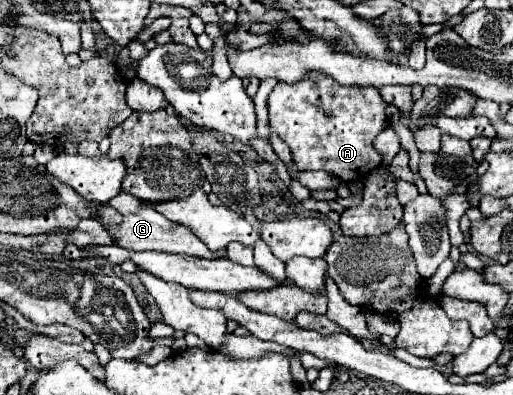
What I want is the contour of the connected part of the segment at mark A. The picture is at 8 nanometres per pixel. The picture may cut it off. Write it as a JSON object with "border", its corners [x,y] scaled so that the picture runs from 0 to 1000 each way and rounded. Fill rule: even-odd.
{"border":[[[596,192],[596,203],[577,213],[542,208],[542,218],[522,243],[526,319],[565,370],[581,430],[635,430],[655,441],[667,461],[702,461],[717,446],[717,435],[745,415],[745,390],[729,375],[729,349],[760,314],[752,268],[756,263],[745,253],[733,223],[663,218],[659,208],[643,203],[643,192]]]}

